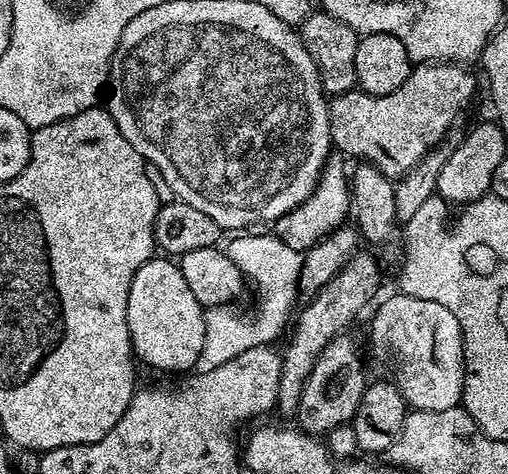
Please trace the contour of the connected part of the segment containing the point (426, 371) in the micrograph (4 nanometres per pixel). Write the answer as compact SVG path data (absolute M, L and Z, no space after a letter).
M400 292L383 298L376 303L369 342L374 352L389 362L406 403L413 410L427 412L443 412L443 408L458 405L465 379L465 345L459 320L443 304L435 304L435 300L419 300Z

